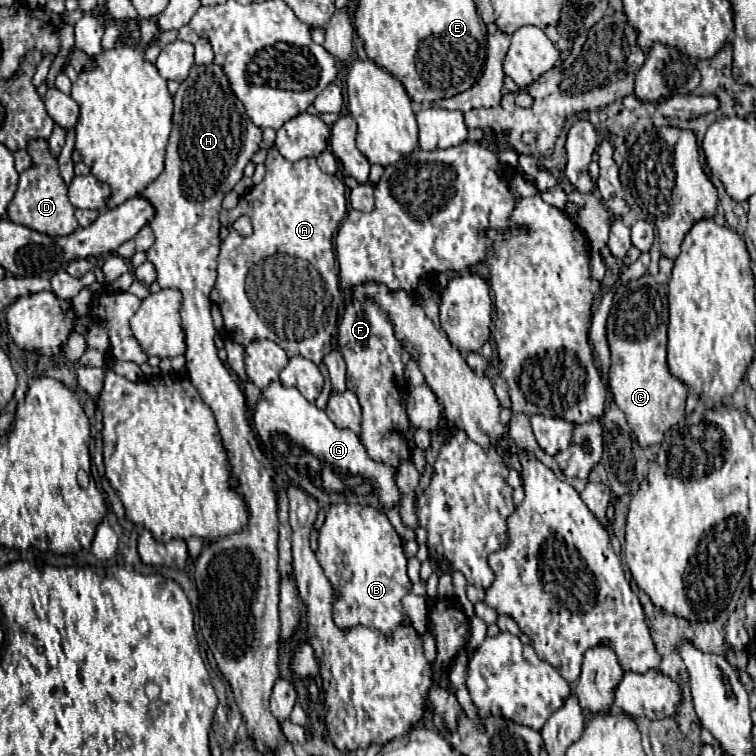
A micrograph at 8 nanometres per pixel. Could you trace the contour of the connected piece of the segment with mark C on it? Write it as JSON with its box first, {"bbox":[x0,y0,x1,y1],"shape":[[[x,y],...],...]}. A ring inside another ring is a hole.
{"bbox":[606,275,688,447],"shape":[[[642,275],[636,281],[616,285],[614,303],[606,325],[610,347],[608,385],[614,395],[614,403],[626,415],[626,421],[636,433],[636,439],[642,447],[662,443],[666,431],[684,417],[688,387],[668,371],[666,327],[666,299],[660,297],[658,283],[652,275]]]}

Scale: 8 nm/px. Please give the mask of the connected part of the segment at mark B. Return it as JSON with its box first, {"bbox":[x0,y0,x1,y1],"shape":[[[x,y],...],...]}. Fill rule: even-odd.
{"bbox":[316,503,410,637],"shape":[[[350,503],[330,505],[326,513],[326,521],[318,533],[316,557],[318,561],[330,563],[330,565],[324,565],[324,571],[330,583],[340,591],[340,599],[334,603],[334,619],[338,627],[350,629],[356,623],[362,623],[374,629],[380,629],[386,637],[390,637],[392,631],[406,619],[406,613],[400,603],[400,599],[410,589],[410,579],[406,575],[406,555],[402,549],[402,539],[398,537],[396,529],[392,527],[390,519],[384,513],[364,505],[350,505]]]}

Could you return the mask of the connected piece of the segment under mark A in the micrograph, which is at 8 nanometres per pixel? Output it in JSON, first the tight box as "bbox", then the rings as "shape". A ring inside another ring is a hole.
{"bbox":[216,147,346,365],"shape":[[[276,147],[268,149],[268,157],[264,161],[266,175],[264,179],[254,185],[246,195],[240,197],[238,205],[224,213],[224,225],[228,227],[228,237],[220,245],[218,255],[218,279],[216,279],[216,291],[218,291],[218,307],[222,311],[226,331],[232,341],[240,343],[242,347],[250,345],[250,341],[256,339],[270,339],[282,349],[286,349],[288,357],[302,355],[306,359],[312,359],[316,365],[324,359],[324,355],[330,351],[332,337],[300,337],[300,331],[296,337],[280,335],[274,325],[268,325],[262,321],[262,317],[252,307],[248,295],[246,295],[246,275],[252,265],[258,261],[274,255],[274,253],[286,253],[292,257],[300,257],[314,265],[324,281],[326,291],[340,291],[338,281],[338,265],[336,265],[336,253],[334,253],[334,235],[338,233],[340,221],[346,217],[346,185],[336,175],[322,173],[316,165],[314,157],[304,157],[298,161],[286,161]],[[238,217],[250,217],[252,221],[252,235],[242,237],[238,231],[234,231],[232,221]]]}

